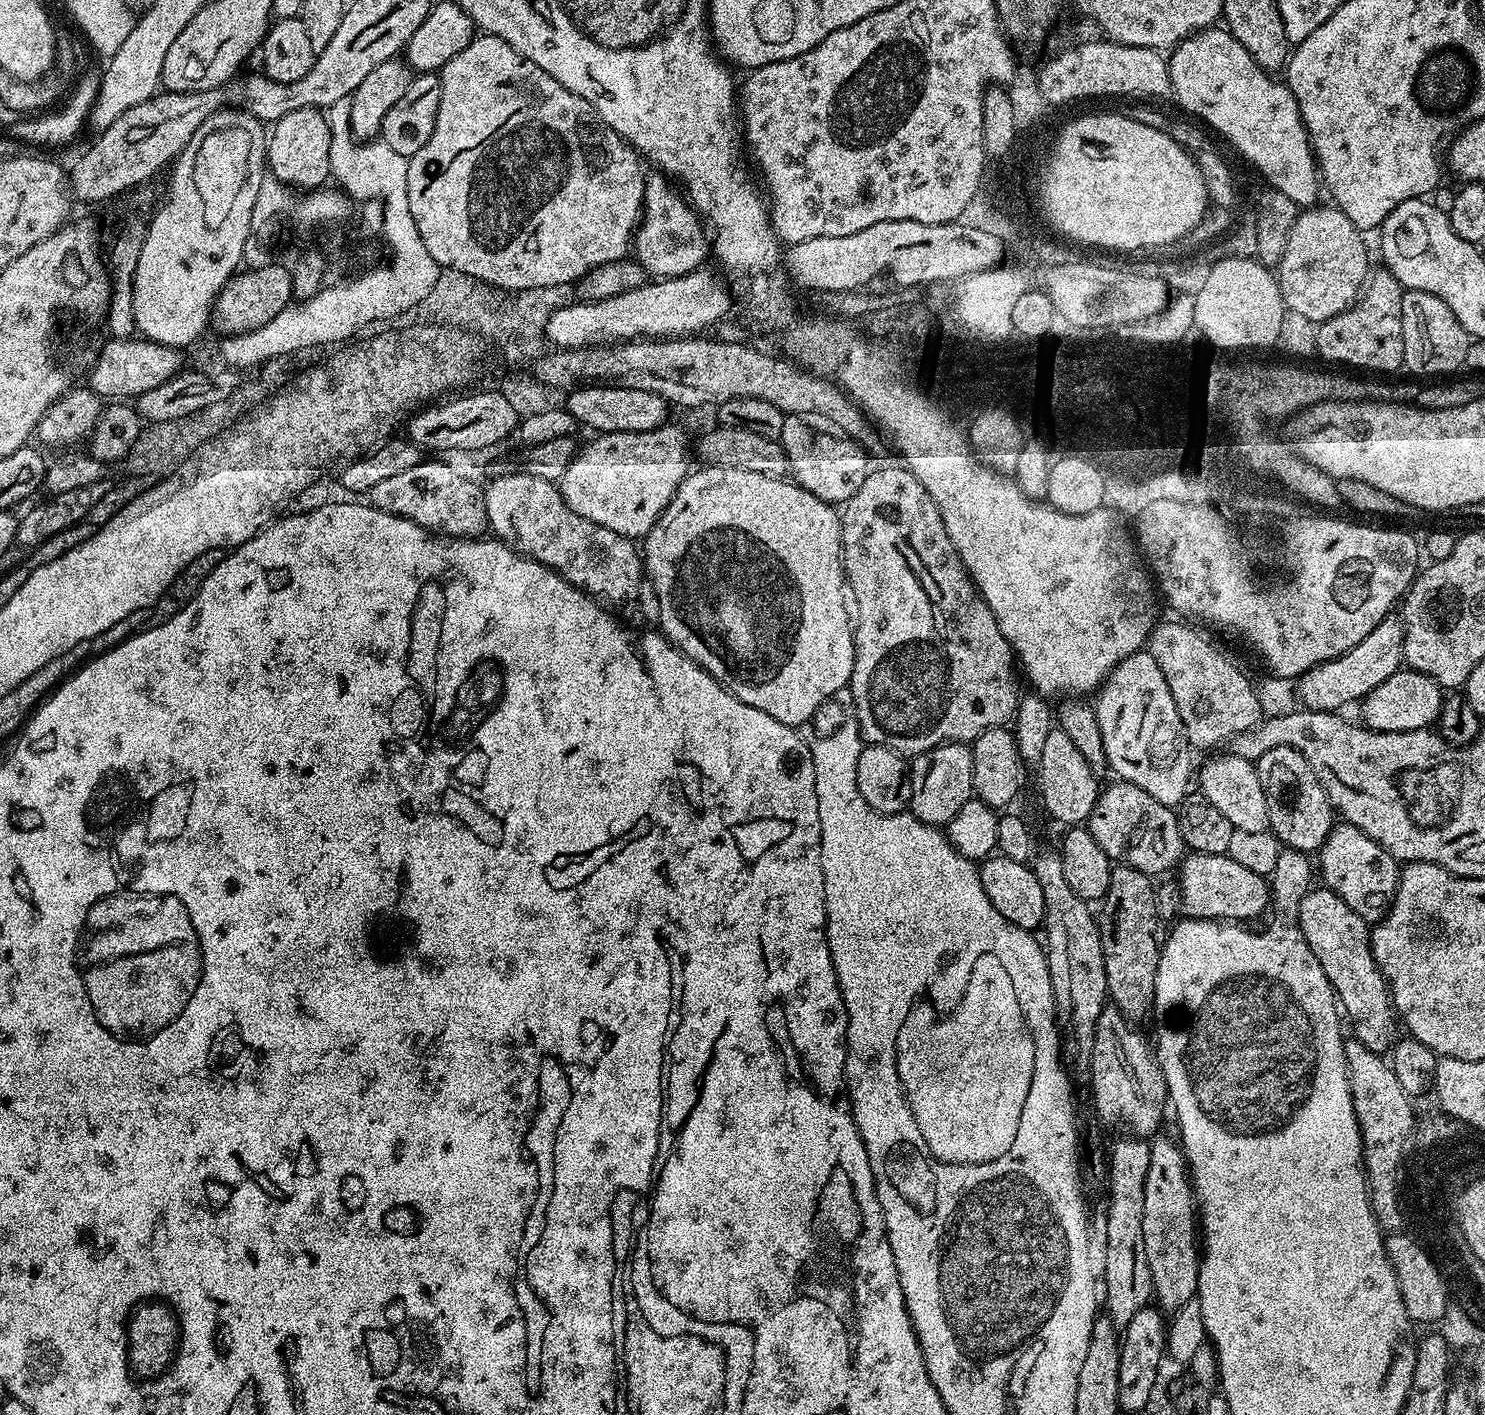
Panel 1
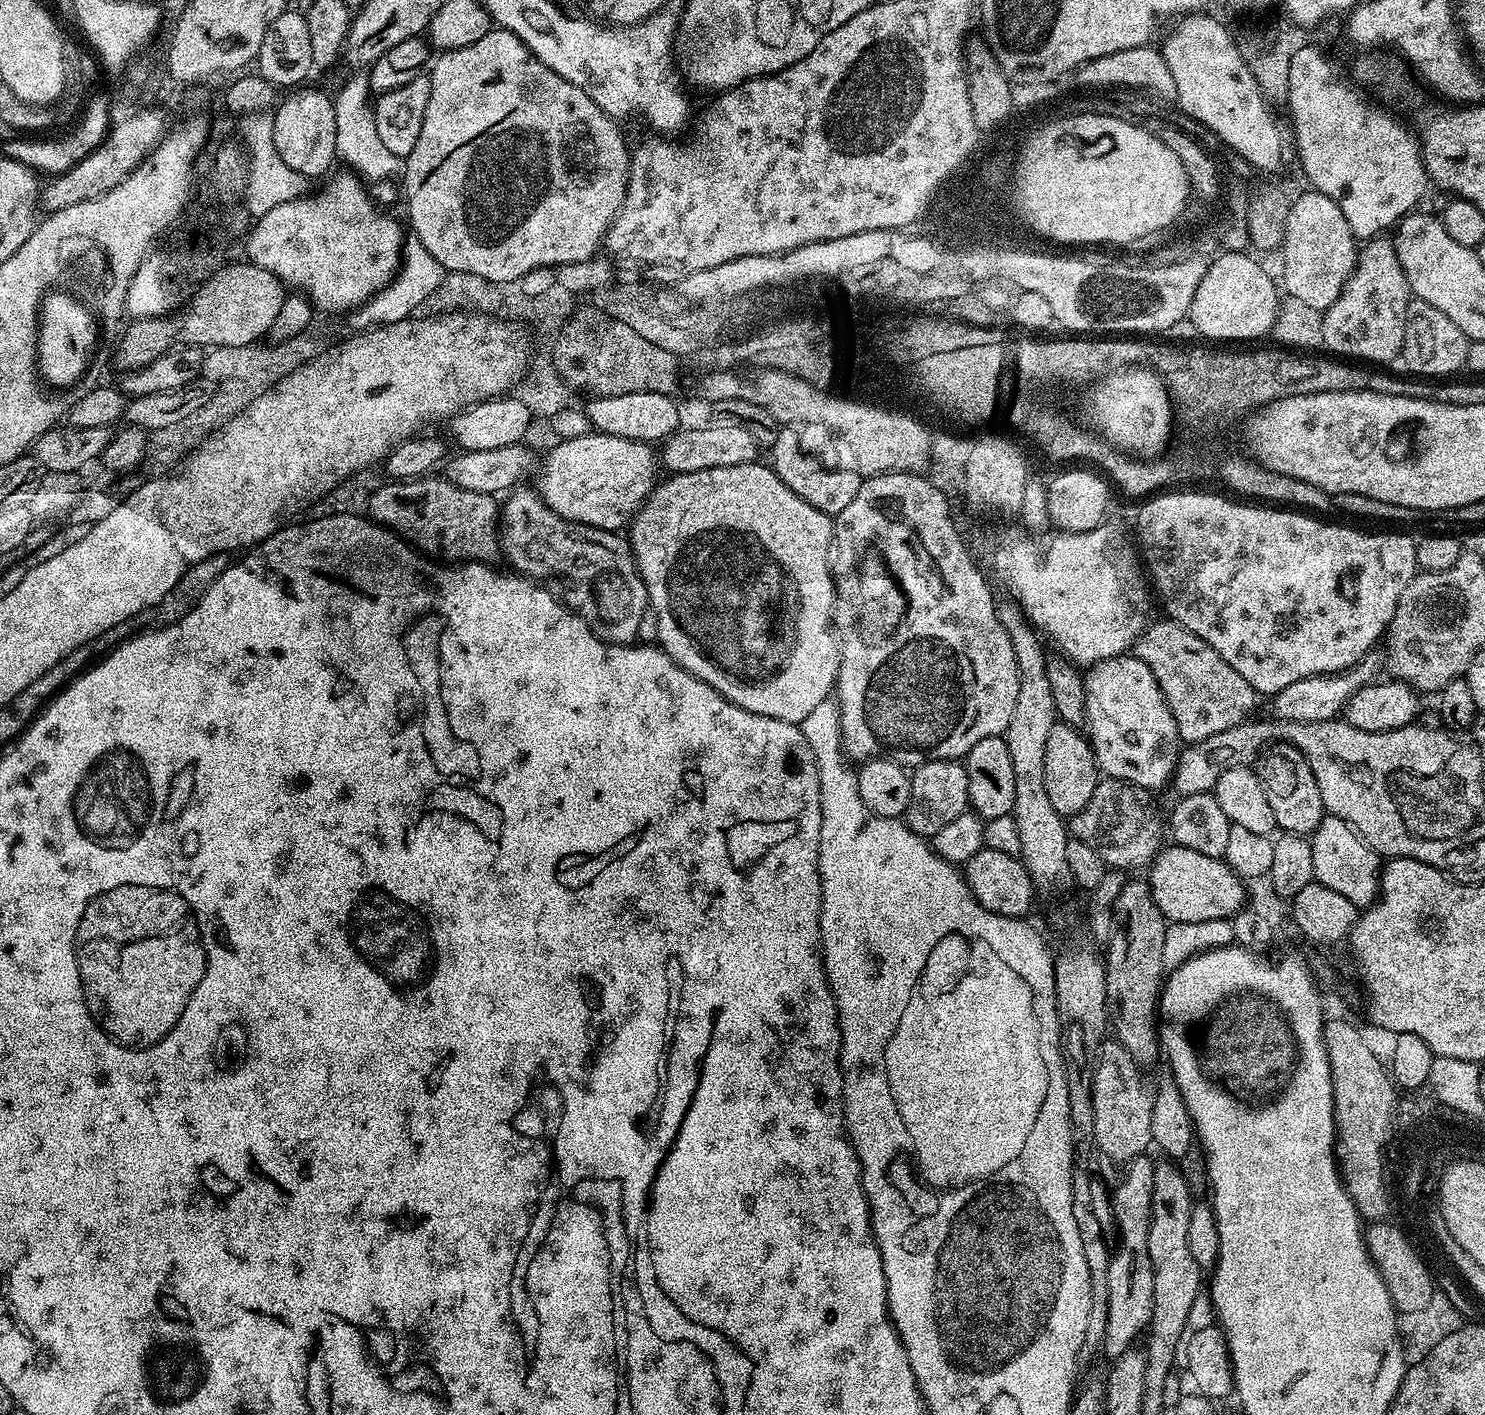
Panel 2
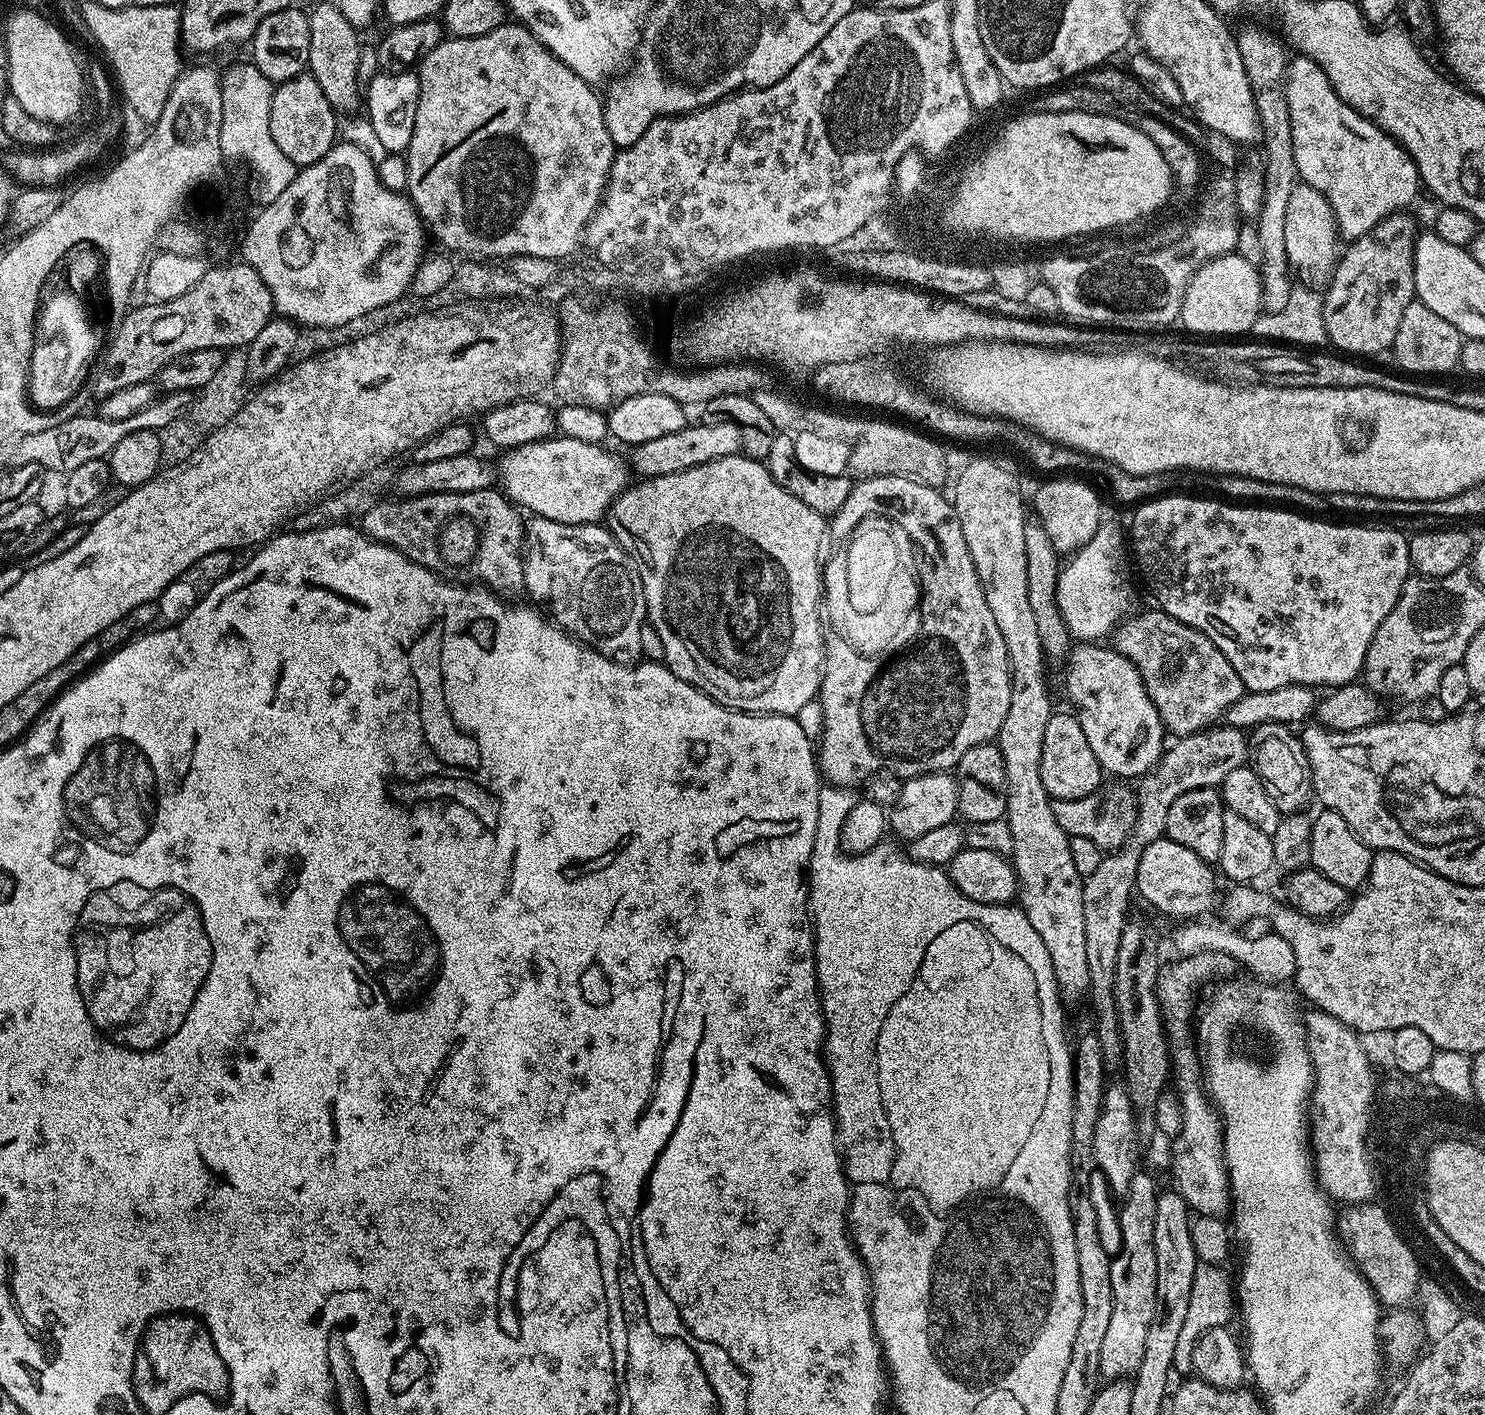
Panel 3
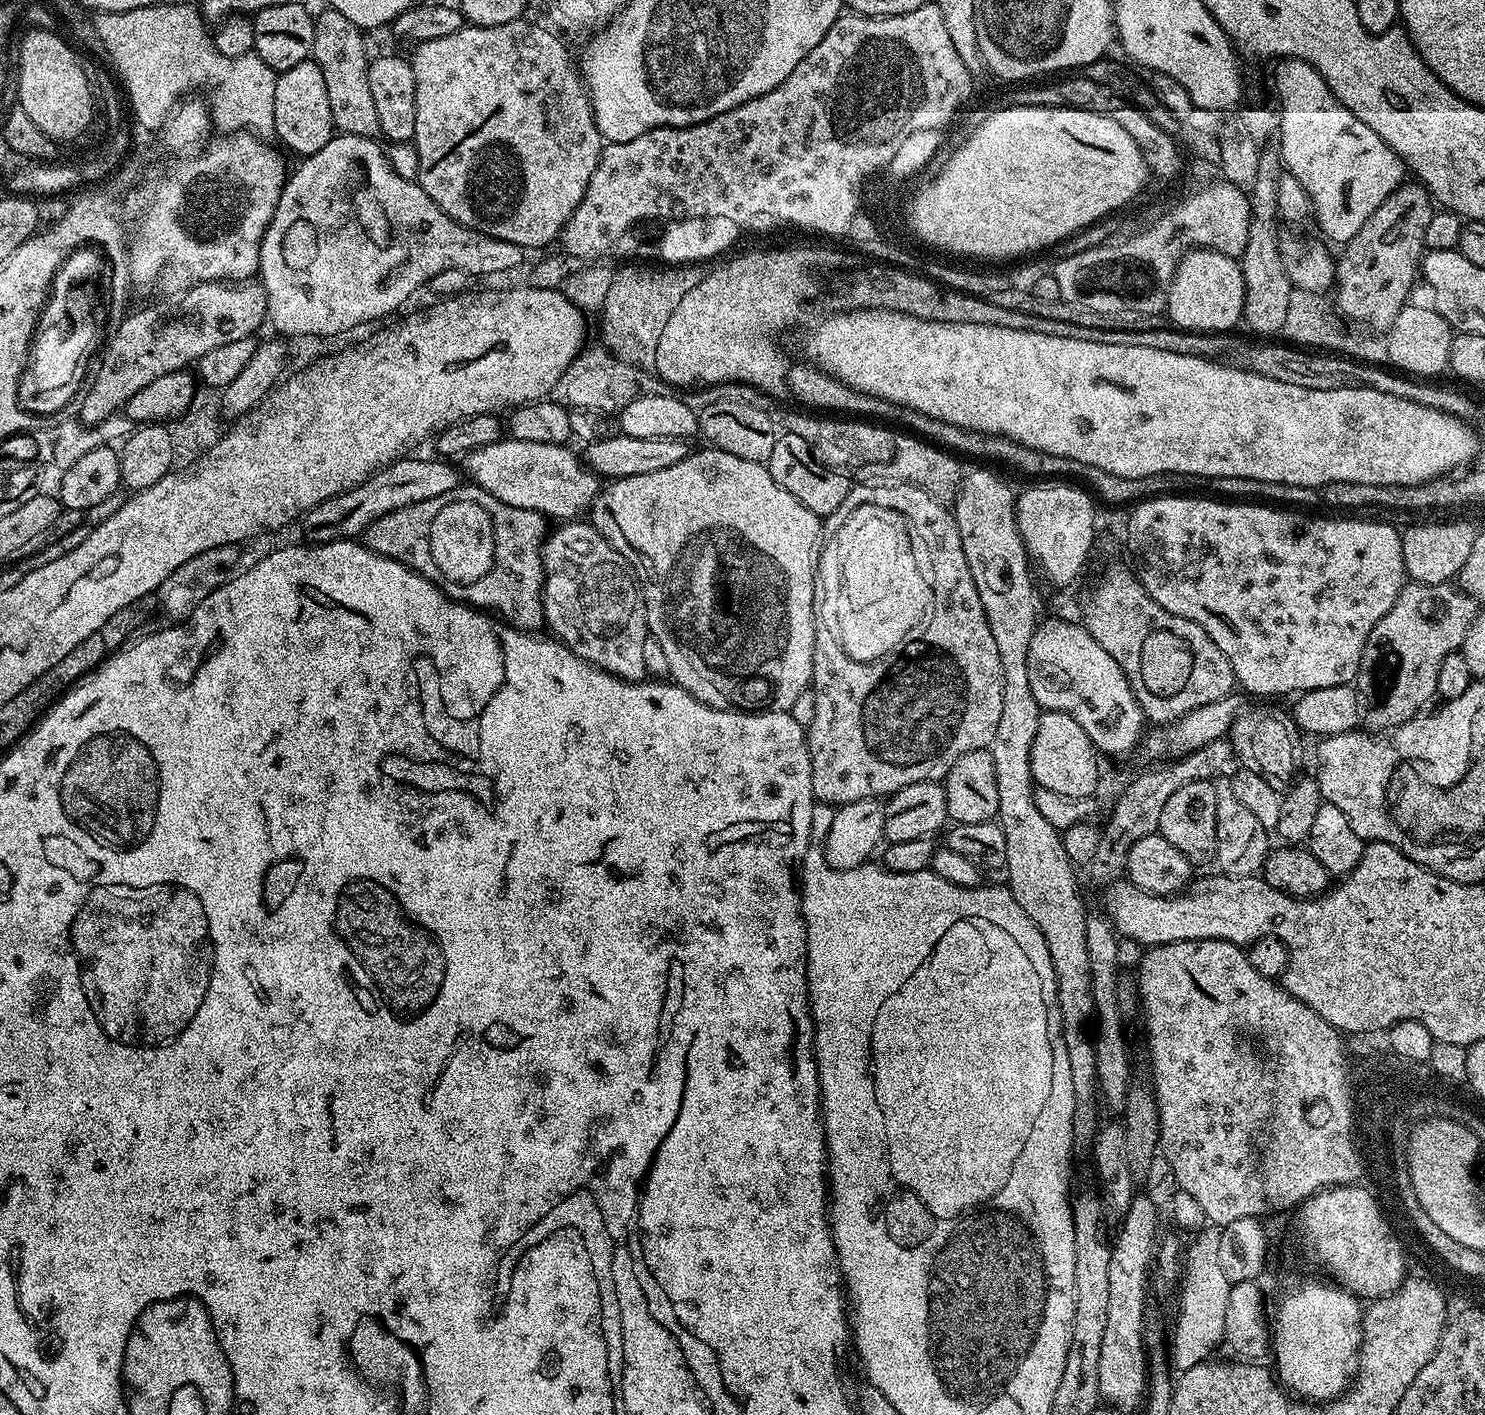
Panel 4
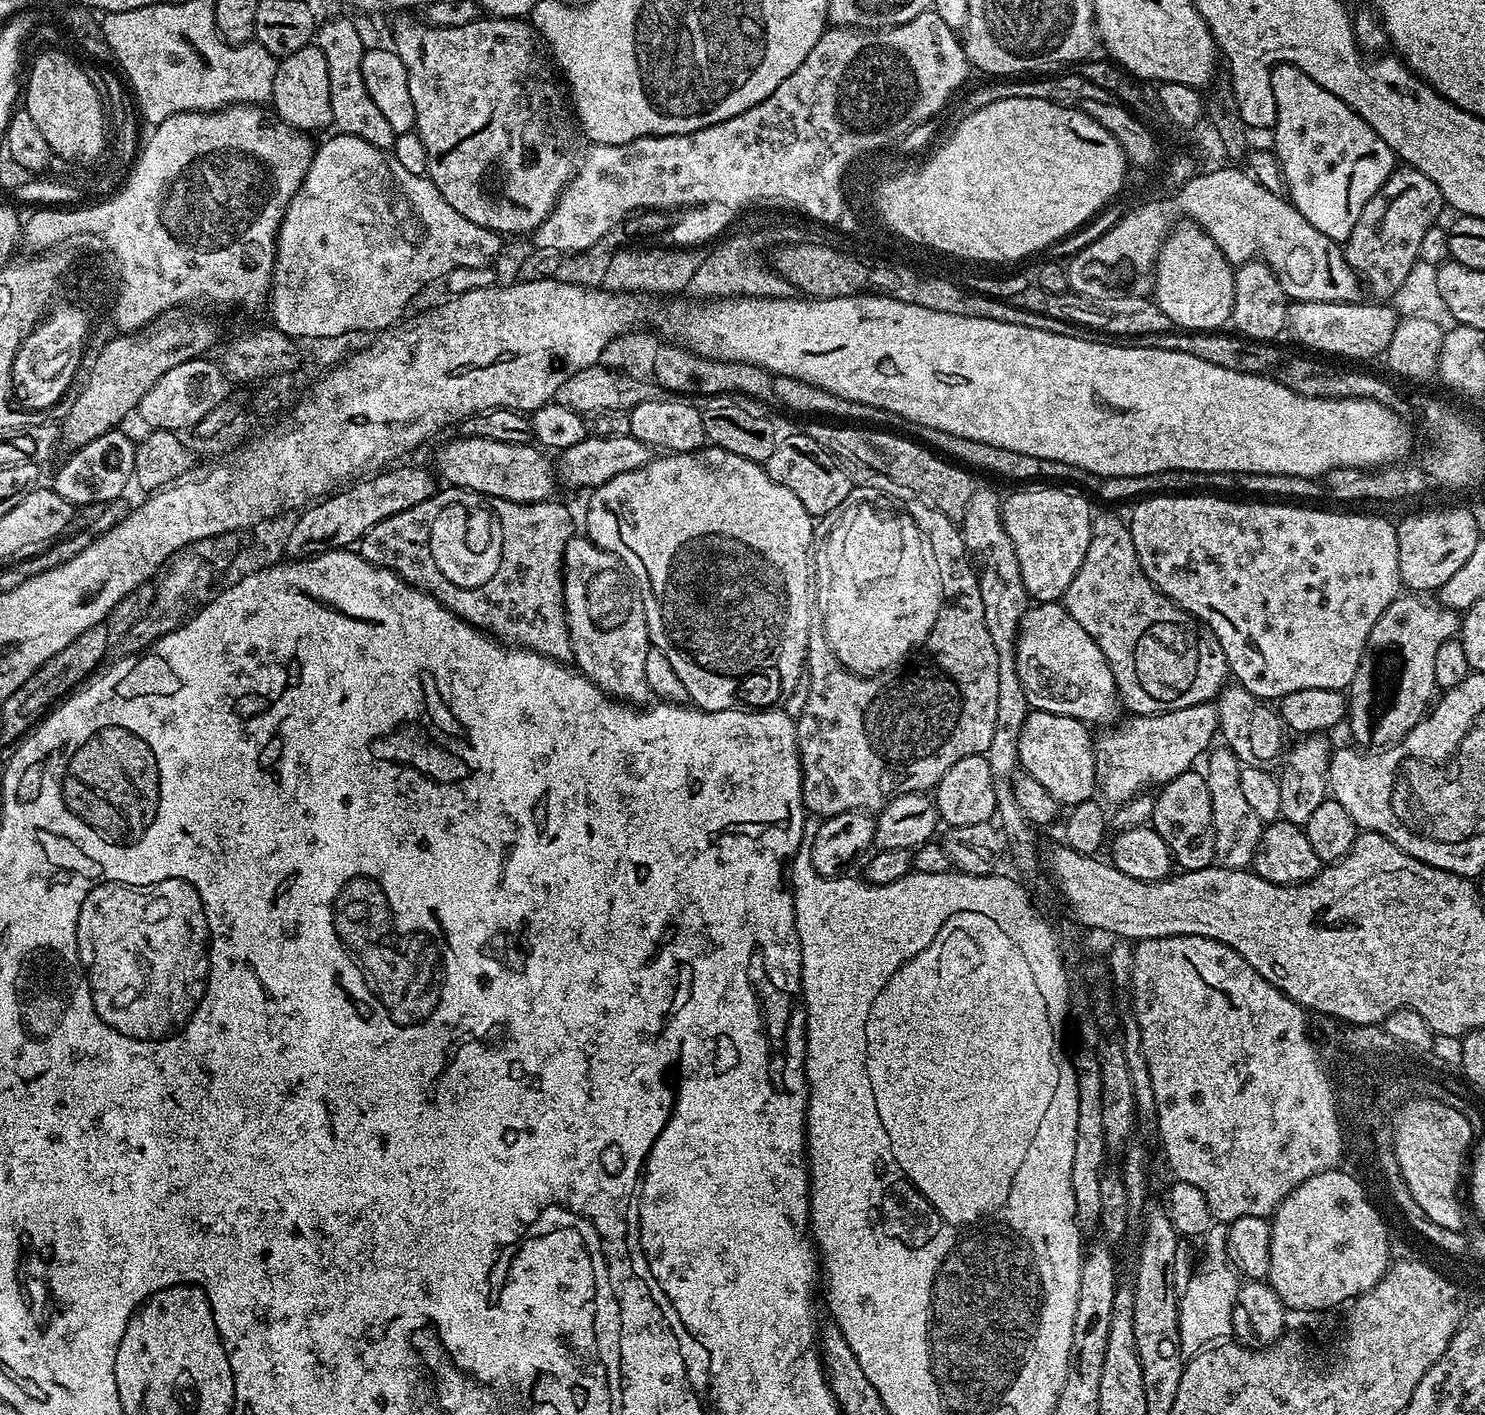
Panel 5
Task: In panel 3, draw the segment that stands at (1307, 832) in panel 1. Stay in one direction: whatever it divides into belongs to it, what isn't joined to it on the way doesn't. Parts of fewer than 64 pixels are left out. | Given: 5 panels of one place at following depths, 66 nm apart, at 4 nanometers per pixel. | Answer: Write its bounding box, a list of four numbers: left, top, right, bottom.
[1248,724,1313,814]

